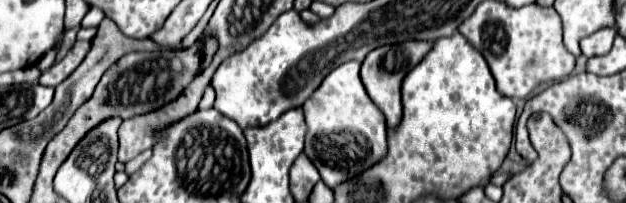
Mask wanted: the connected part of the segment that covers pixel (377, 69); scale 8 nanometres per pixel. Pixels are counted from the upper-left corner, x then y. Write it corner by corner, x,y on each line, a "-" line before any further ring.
403,42
403,44
395,44
395,46
381,46
375,48
373,52
367,54
367,58
363,60
361,66
361,80
363,86
369,94
369,98
375,102
375,106
385,114
387,126
391,130
397,128
397,124
401,122
401,114
403,114
403,106
401,106
401,82
407,76
407,72
423,60
423,56
431,50
431,42

